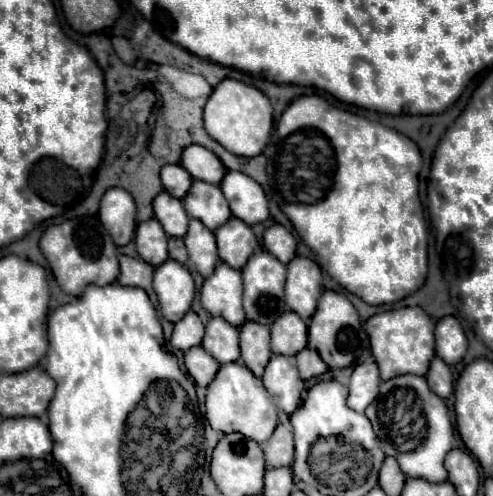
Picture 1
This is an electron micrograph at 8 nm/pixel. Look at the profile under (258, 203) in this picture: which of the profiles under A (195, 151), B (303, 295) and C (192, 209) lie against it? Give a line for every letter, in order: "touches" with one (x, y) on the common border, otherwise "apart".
A: touches (223, 177)
B: apart
C: touches (226, 199)

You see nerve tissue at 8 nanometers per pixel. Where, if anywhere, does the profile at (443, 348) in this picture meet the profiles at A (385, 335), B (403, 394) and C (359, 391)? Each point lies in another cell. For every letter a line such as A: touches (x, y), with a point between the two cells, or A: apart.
A: touches (434, 338)
B: apart
C: apart

